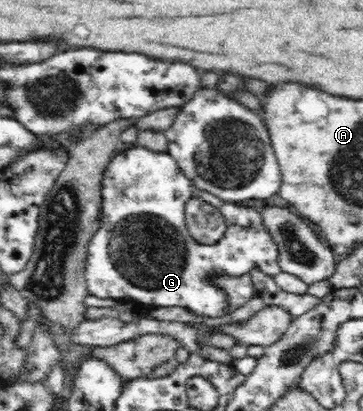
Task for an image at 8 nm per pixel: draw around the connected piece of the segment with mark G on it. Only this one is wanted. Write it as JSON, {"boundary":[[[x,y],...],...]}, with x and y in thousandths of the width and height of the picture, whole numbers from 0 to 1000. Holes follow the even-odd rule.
{"boundary":[[[355,353],[350,358],[333,355],[328,370],[298,394],[289,423],[281,426],[278,479],[281,528],[275,528],[275,538],[267,540],[275,543],[275,552],[270,552],[270,562],[264,562],[264,569],[253,577],[248,596],[242,596],[242,625],[237,628],[234,676],[240,706],[248,718],[262,718],[275,727],[317,727],[325,730],[325,735],[342,735],[344,740],[366,737],[391,745],[410,742],[419,745],[421,752],[493,745],[526,757],[540,771],[579,771],[579,776],[595,776],[595,771],[612,771],[642,757],[634,757],[631,737],[623,732],[625,713],[614,703],[606,703],[606,698],[579,691],[579,681],[567,676],[567,669],[573,669],[579,659],[587,659],[587,664],[623,664],[628,669],[642,669],[645,674],[672,669],[672,664],[686,667],[689,657],[700,650],[738,669],[749,669],[752,674],[774,662],[774,650],[766,645],[766,601],[736,567],[722,540],[719,518],[711,518],[705,509],[689,509],[689,504],[656,504],[656,499],[645,499],[645,494],[623,494],[623,489],[606,487],[606,482],[579,472],[573,465],[559,465],[554,457],[545,457],[545,450],[534,448],[534,440],[523,438],[521,428],[512,428],[510,421],[501,418],[488,387],[479,387],[479,380],[468,377],[463,367],[424,370],[402,363],[402,358],[375,353]],[[523,484],[556,484],[559,489],[567,489],[576,499],[595,504],[617,528],[625,547],[623,567],[617,577],[612,577],[598,591],[590,591],[590,596],[554,596],[529,579],[529,572],[523,572],[510,533],[512,494],[518,494]]]}

